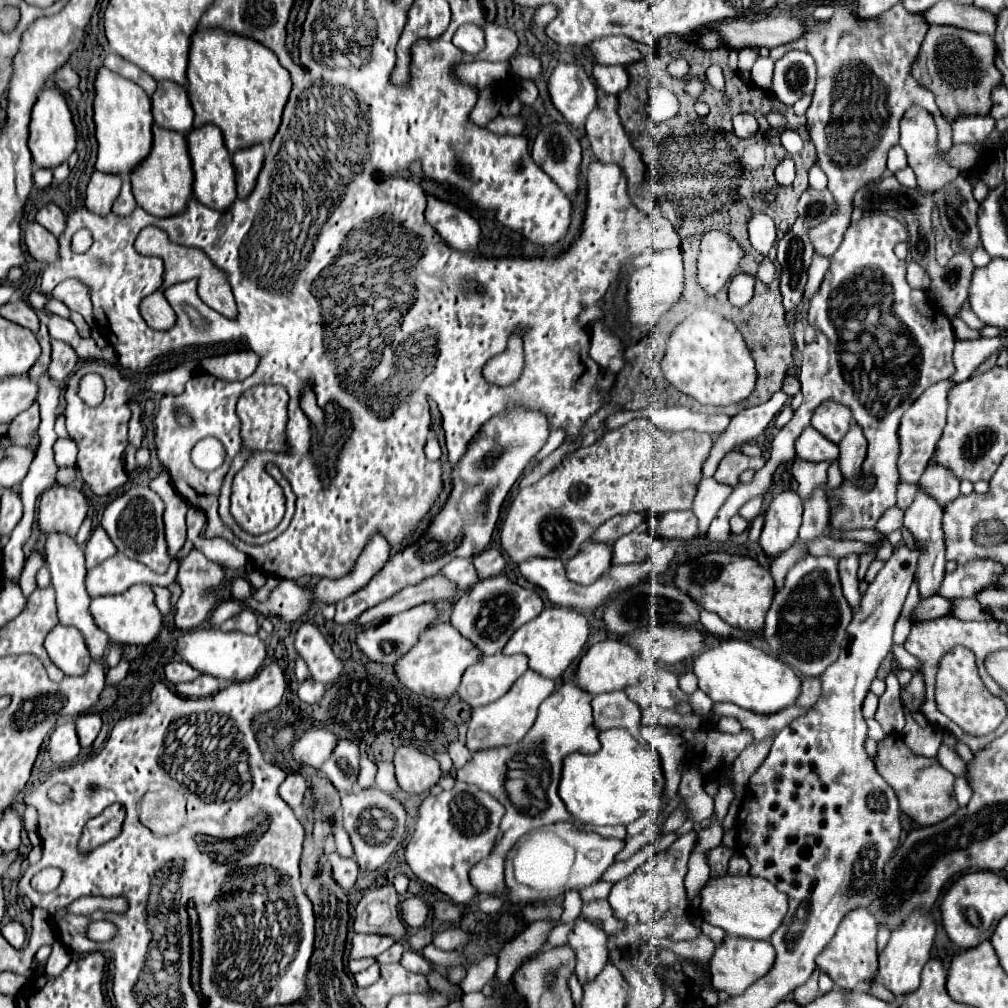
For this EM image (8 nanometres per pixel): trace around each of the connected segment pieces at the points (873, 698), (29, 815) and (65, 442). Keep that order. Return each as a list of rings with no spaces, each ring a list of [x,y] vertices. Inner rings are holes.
[[[867,693],[867,697],[865,697],[865,701],[863,701],[863,717],[865,719],[871,719],[873,715],[875,715],[875,709],[877,709],[877,695],[875,693]]]
[[[31,805],[25,809],[25,815],[23,815],[23,829],[25,831],[35,831],[37,829],[37,821],[39,821],[39,815],[35,809],[31,809]]]
[[[57,439],[55,447],[55,463],[59,467],[73,467],[77,461],[77,445],[73,439]]]

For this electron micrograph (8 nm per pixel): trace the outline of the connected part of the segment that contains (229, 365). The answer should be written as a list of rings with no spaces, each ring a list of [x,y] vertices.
[[[233,351],[217,357],[203,359],[205,371],[227,381],[241,381],[249,377],[259,365],[259,355],[255,351]]]

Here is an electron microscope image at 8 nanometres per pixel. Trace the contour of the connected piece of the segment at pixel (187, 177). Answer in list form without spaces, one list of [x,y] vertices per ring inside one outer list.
[[[153,125],[153,147],[147,159],[141,163],[131,177],[131,189],[135,195],[135,201],[139,207],[147,209],[147,213],[155,217],[167,217],[173,213],[181,213],[189,201],[189,195],[193,193],[193,171],[191,161],[187,153],[187,141],[185,133],[171,133],[171,129],[159,129],[159,125]]]

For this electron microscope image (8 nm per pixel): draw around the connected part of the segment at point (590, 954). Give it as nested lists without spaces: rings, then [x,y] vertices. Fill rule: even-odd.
[[[577,917],[569,933],[569,945],[575,951],[575,973],[579,977],[579,983],[593,979],[609,961],[607,935],[593,921]]]

